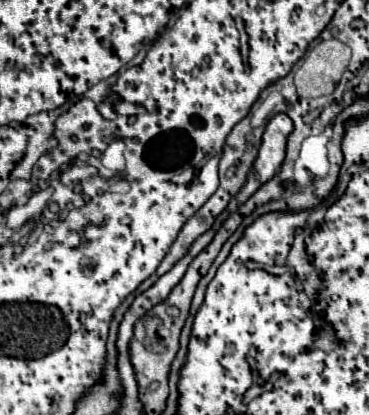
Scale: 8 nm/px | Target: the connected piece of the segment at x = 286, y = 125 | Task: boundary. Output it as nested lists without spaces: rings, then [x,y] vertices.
[[[274,114],[264,130],[258,156],[254,160],[254,178],[246,180],[242,190],[232,198],[228,204],[226,212],[234,212],[242,202],[246,202],[264,182],[268,182],[278,170],[284,160],[284,148],[286,148],[286,138],[292,132],[292,122],[286,114]]]

